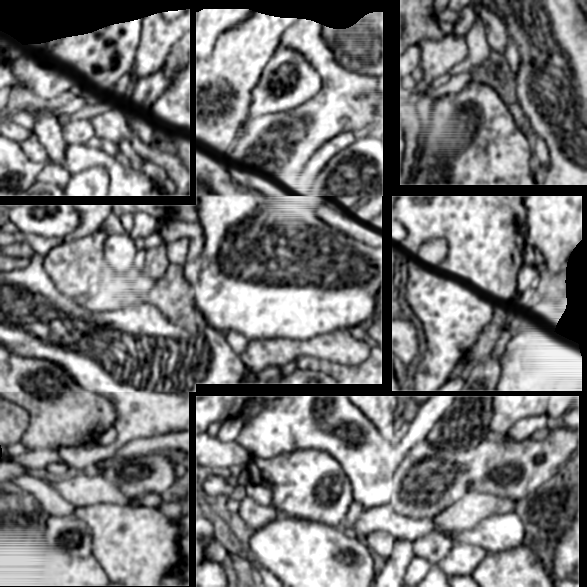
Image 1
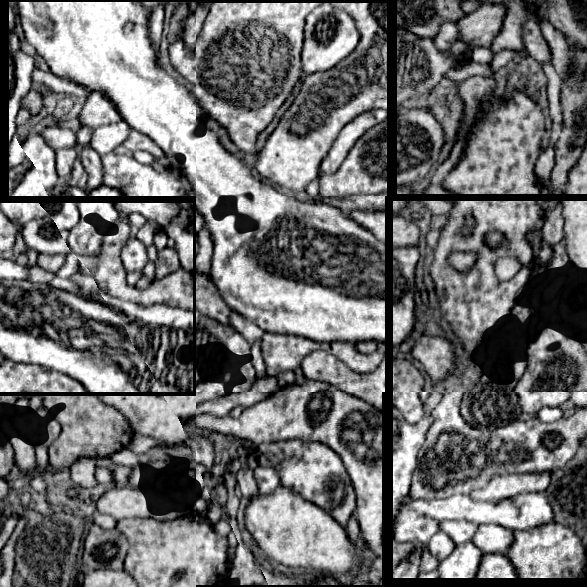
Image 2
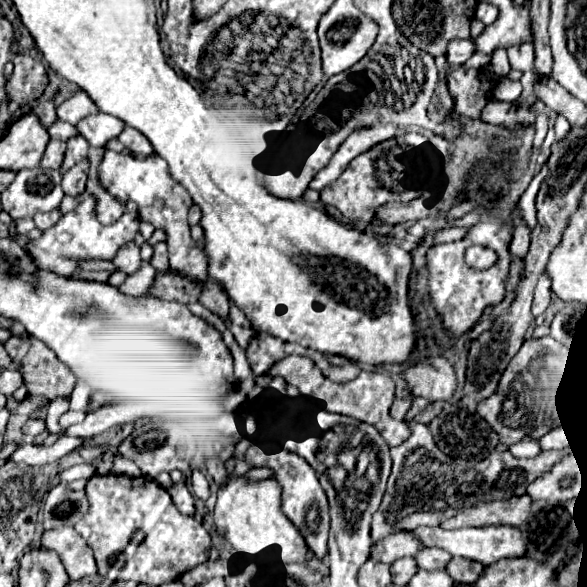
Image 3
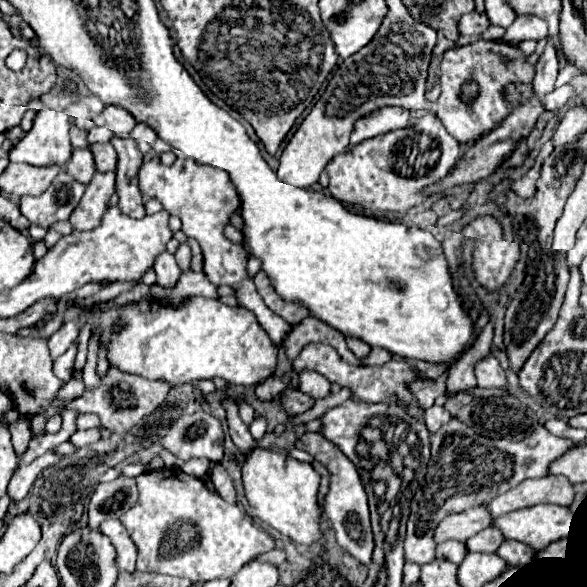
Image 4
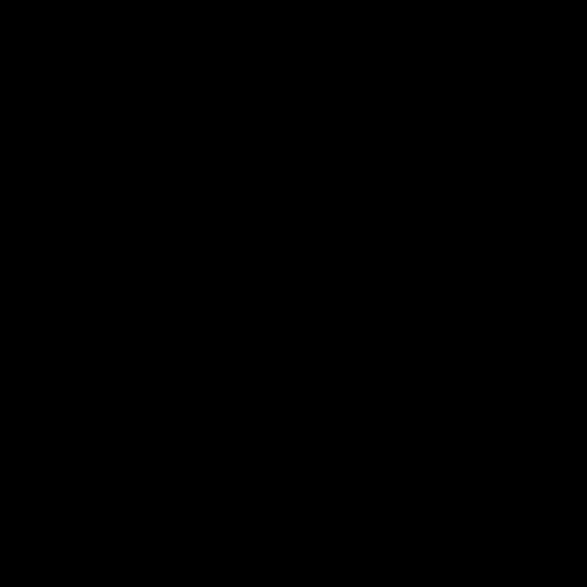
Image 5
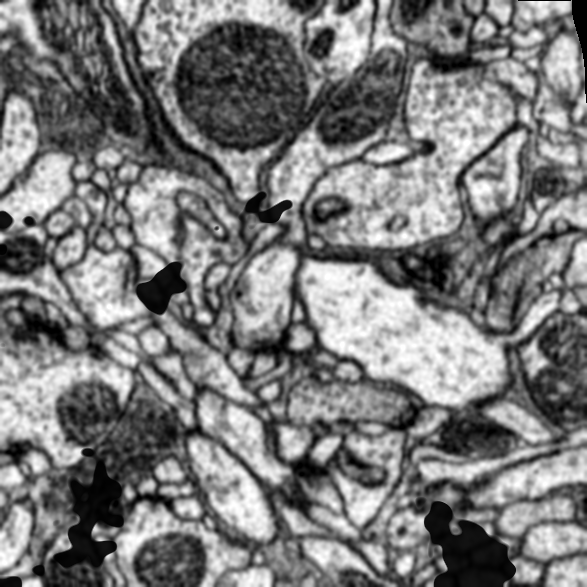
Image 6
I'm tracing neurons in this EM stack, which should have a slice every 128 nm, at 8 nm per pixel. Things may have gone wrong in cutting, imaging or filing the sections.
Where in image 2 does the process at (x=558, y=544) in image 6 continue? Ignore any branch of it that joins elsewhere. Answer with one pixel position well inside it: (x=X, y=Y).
(x=528, y=511)

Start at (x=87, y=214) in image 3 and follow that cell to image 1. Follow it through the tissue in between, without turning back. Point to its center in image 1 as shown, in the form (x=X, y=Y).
(x=88, y=190)

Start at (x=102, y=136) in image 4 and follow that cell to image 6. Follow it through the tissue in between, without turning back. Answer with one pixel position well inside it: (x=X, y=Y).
(x=80, y=172)

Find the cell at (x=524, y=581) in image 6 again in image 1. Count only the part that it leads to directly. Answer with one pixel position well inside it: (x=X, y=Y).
(x=464, y=558)

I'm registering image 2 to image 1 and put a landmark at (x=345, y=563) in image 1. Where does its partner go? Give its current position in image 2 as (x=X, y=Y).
(x=347, y=550)

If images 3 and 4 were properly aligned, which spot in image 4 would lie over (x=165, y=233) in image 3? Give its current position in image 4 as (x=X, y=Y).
(x=191, y=227)

